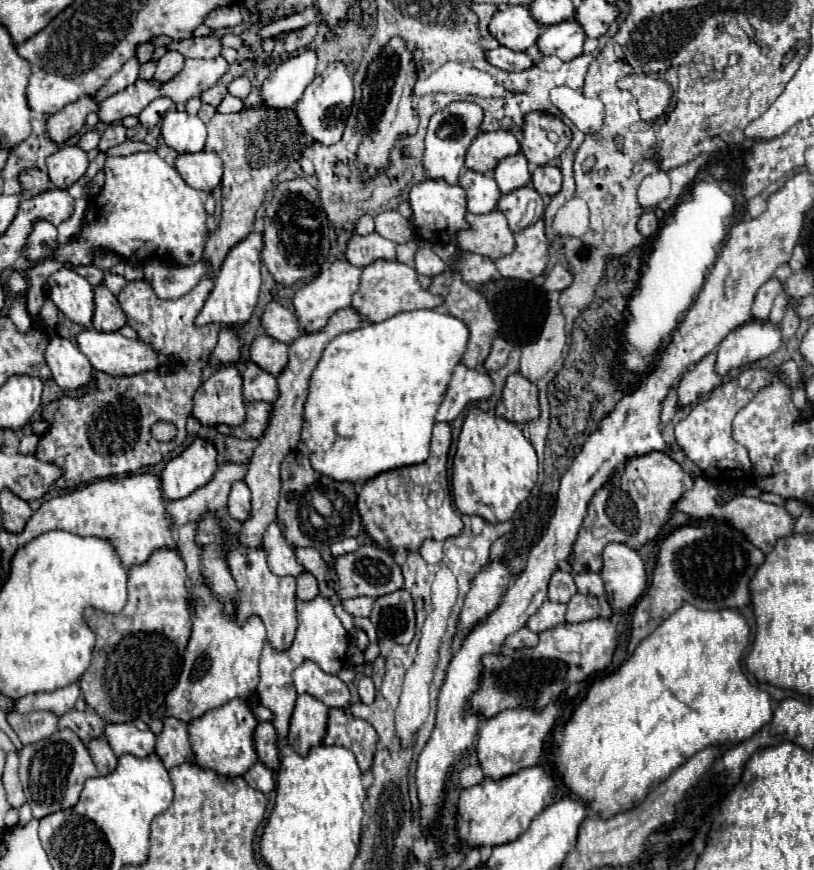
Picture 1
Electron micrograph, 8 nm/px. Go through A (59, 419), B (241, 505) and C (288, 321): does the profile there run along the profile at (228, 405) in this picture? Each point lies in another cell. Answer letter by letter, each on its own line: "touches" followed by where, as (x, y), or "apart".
A: touches (192, 399)
B: apart
C: apart

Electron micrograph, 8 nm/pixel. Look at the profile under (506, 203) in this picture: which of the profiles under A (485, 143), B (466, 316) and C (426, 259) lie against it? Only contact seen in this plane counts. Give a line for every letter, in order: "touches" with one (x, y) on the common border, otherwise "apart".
A: apart
B: apart
C: apart

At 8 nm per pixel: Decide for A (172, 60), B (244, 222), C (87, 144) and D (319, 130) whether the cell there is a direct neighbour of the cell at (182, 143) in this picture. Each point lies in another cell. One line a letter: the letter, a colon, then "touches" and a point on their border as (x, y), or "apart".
A: apart
B: touches (206, 136)
C: apart
D: apart

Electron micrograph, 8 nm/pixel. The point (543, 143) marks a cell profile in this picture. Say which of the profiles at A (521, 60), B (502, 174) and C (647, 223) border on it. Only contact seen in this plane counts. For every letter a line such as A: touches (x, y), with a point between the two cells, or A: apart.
A: apart
B: touches (526, 159)
C: apart

